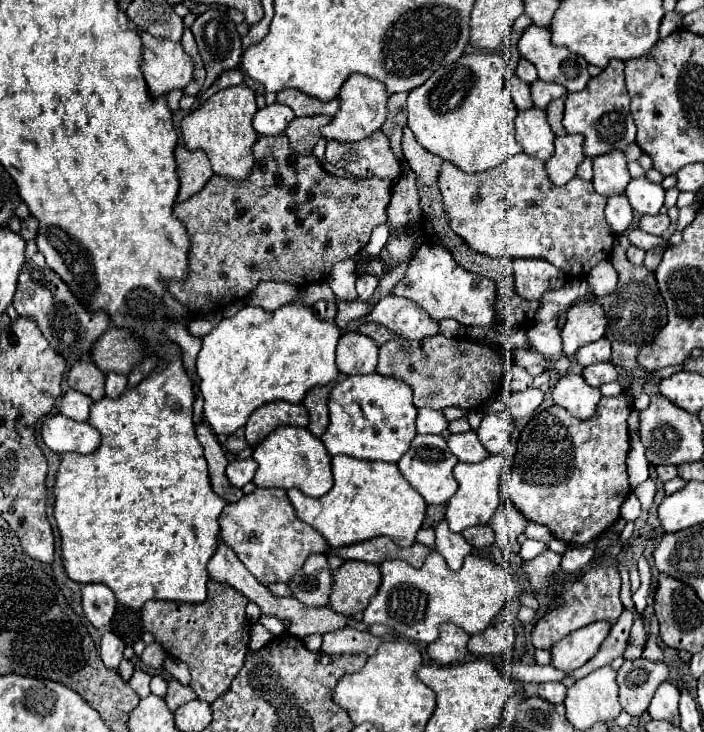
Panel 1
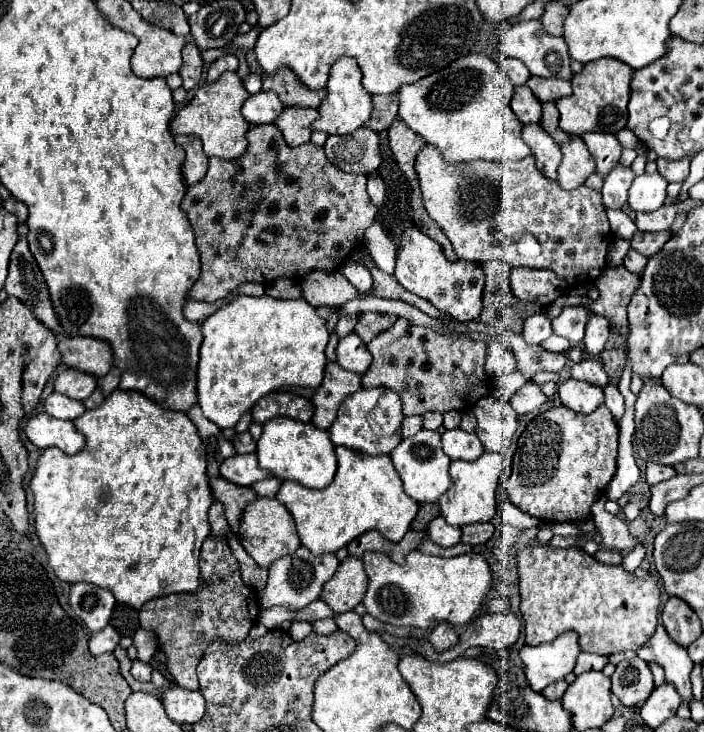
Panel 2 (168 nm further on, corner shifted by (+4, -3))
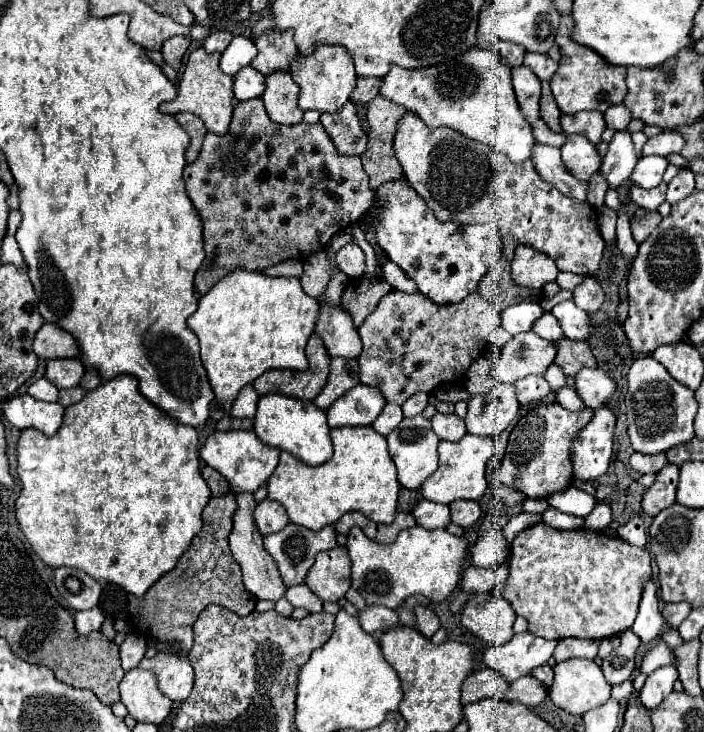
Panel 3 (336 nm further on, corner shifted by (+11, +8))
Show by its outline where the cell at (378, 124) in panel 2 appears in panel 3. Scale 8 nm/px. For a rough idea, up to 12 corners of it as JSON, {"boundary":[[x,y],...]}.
{"boundary":[[359,76],[351,100],[367,104],[379,94],[381,78]]}

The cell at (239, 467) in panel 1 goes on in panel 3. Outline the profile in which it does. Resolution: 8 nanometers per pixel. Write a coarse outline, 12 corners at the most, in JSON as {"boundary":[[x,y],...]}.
{"boundary":[[253,430],[213,432],[201,460],[249,494],[267,484],[279,448]]}

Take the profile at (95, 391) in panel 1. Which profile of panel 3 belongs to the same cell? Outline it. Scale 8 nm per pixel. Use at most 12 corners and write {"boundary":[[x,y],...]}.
{"boundary":[[79,358],[49,360],[45,378],[57,388],[79,384],[85,368]]}

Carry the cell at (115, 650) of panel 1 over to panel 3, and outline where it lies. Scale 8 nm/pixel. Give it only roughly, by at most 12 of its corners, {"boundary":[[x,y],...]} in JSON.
{"boundary":[[99,606],[75,612],[75,630],[81,636],[101,628],[105,616]]}

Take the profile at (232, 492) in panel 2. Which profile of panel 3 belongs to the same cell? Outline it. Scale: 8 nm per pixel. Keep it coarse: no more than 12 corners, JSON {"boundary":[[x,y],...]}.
{"boundary":[[235,494],[229,536],[243,584],[277,602],[287,586],[253,522],[253,494]]}

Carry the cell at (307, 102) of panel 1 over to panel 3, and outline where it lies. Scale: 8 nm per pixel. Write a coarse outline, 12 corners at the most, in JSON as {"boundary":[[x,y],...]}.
{"boundary":[[265,30],[255,38],[251,66],[261,74],[289,70],[293,32]]}

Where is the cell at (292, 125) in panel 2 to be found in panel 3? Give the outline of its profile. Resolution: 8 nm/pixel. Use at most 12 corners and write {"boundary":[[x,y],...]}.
{"boundary":[[289,72],[265,76],[261,100],[273,122],[297,124],[299,88]]}

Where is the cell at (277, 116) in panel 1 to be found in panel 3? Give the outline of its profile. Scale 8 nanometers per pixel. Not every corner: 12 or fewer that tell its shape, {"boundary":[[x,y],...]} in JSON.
{"boundary":[[253,66],[233,76],[237,100],[259,98],[265,90],[265,76]]}

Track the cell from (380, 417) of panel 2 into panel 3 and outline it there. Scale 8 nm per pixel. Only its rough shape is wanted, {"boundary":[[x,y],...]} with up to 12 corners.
{"boundary":[[357,384],[327,408],[331,428],[371,426],[385,400]]}

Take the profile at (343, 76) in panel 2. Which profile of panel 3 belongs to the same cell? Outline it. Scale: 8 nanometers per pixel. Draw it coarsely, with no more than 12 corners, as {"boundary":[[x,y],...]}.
{"boundary":[[349,52],[297,54],[299,108],[337,112],[355,88]]}

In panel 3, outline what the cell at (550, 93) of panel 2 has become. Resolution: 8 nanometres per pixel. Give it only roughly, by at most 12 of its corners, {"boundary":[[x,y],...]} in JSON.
{"boundary":[[525,52],[523,66],[539,80],[551,80],[557,62],[547,54]]}

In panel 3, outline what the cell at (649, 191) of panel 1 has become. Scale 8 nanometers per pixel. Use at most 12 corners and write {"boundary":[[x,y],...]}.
{"boundary":[[641,156],[631,174],[633,184],[651,190],[663,180],[669,162]]}

